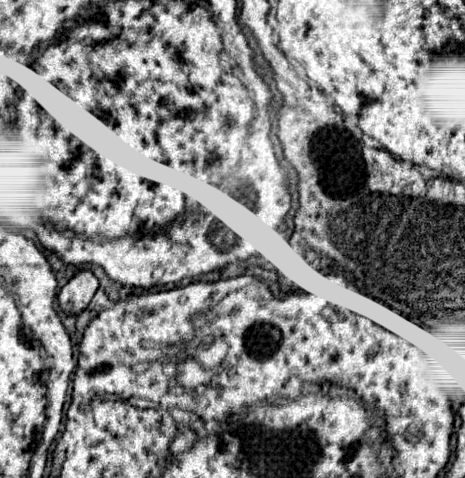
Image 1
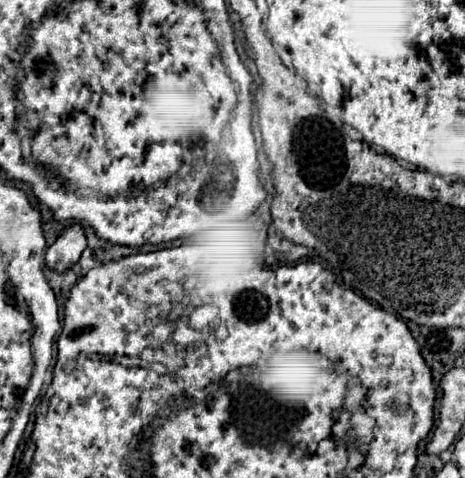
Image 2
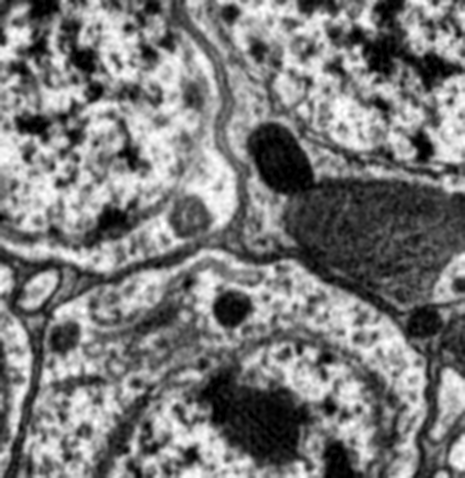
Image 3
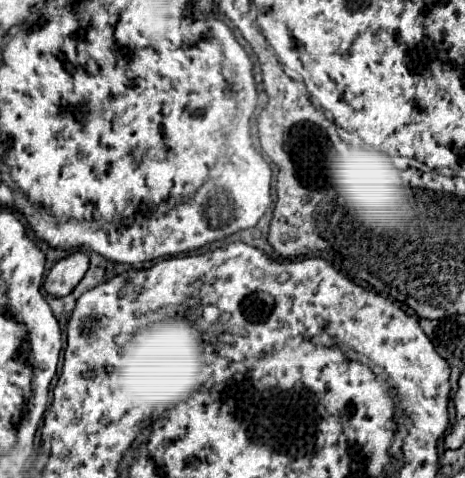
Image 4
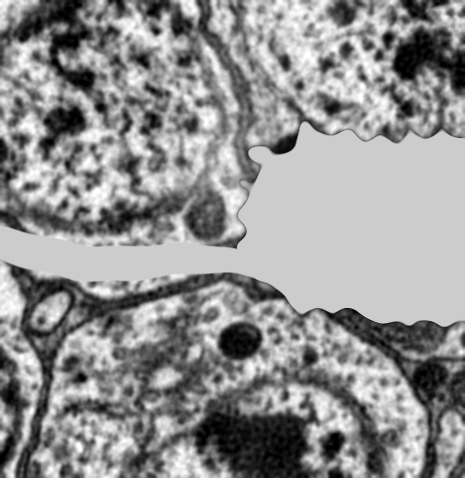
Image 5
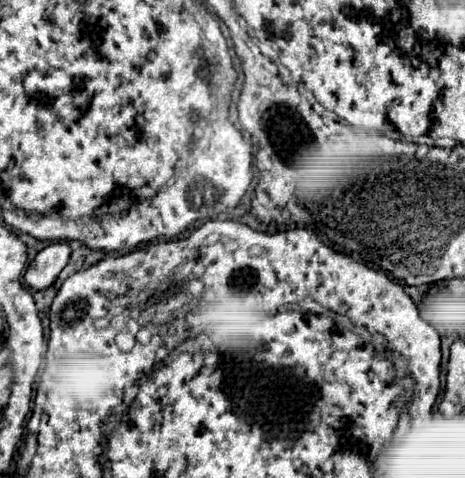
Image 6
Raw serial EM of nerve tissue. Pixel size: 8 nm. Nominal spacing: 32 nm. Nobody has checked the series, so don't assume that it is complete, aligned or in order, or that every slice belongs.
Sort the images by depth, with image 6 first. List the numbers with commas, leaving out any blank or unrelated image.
6, 3, 4, 5, 1, 2

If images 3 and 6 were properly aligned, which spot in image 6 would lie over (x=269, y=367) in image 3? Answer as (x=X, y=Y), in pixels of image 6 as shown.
(x=278, y=341)

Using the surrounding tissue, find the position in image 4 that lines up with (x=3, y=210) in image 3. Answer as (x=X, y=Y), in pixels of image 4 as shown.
(x=35, y=195)

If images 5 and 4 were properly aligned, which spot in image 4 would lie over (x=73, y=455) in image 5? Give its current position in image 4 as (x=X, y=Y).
(x=90, y=420)

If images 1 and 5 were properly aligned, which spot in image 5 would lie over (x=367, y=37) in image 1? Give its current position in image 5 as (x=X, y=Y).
(x=332, y=42)

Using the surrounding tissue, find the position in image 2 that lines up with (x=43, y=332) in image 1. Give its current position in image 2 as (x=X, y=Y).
(x=27, y=293)

